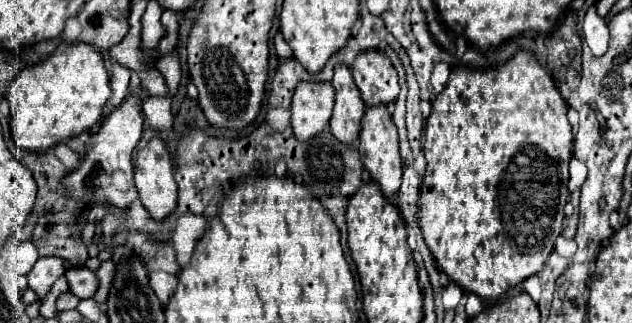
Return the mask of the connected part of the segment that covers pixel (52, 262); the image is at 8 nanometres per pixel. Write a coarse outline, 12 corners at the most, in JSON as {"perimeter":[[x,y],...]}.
{"perimeter":[[39,256],[27,276],[43,300],[49,288],[65,274],[63,258]]}

